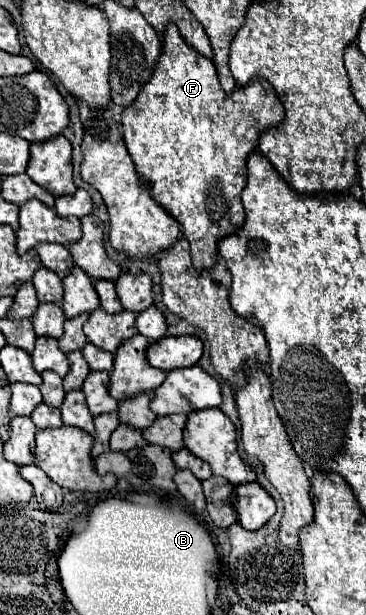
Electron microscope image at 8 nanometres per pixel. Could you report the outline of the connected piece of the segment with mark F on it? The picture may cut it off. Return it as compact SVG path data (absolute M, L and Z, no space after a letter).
M169 23L165 33L163 33L163 47L161 47L161 55L157 59L157 65L153 69L153 75L151 79L143 85L143 89L139 91L137 99L123 111L123 117L121 117L121 123L123 123L123 139L125 139L125 145L127 145L127 151L133 159L133 163L137 165L137 173L151 185L151 193L153 197L169 211L169 215L173 215L179 223L181 223L181 231L183 235L187 237L187 241L191 243L191 261L193 261L193 267L195 271L205 271L205 269L211 269L213 263L215 263L215 257L217 257L217 241L225 235L233 235L235 231L241 229L243 221L245 221L245 211L243 211L243 205L241 205L241 191L245 189L245 183L247 183L247 155L253 153L257 149L257 141L259 141L259 135L263 131L267 131L269 127L275 127L279 125L279 121L283 121L285 117L285 109L281 105L281 101L277 99L275 95L275 89L273 85L263 79L263 85L261 85L261 77L255 77L251 79L251 83L247 83L245 87L239 87L235 85L235 89L231 93L225 93L219 85L219 77L217 77L217 71L215 71L215 65L211 59L207 59L205 55L197 53L179 33L179 29L175 27L175 23Z

